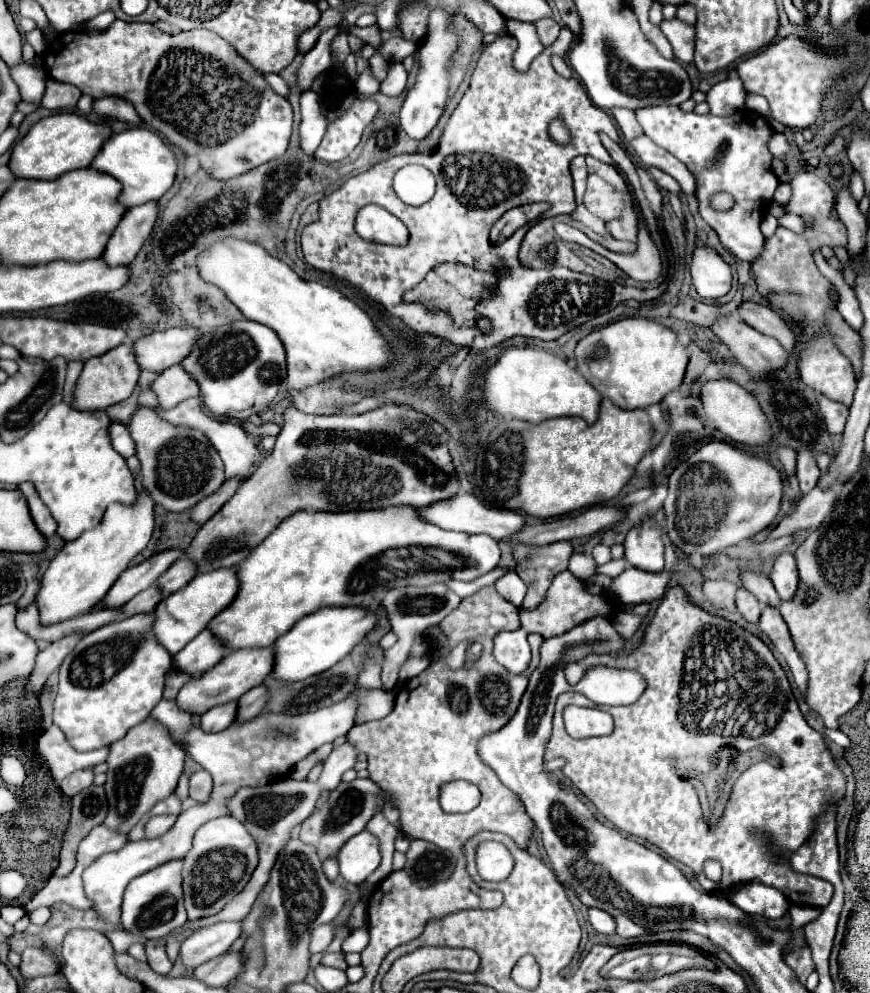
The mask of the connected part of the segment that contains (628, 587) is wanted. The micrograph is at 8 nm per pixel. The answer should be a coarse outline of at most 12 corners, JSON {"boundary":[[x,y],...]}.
{"boundary":[[629,566],[609,592],[625,606],[663,598],[671,572]]}

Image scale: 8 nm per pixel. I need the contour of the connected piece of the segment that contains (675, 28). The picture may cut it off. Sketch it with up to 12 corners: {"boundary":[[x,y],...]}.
{"boundary":[[679,18],[663,20],[661,30],[675,58],[693,62],[695,26]]}

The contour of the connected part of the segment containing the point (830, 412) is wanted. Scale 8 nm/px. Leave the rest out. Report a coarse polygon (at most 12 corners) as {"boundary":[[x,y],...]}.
{"boundary":[[817,394],[829,434],[841,434],[849,410]]}

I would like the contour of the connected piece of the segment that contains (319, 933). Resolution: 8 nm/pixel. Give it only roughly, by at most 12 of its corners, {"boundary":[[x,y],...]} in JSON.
{"boundary":[[317,926],[309,952],[325,952],[335,936],[333,926]]}

